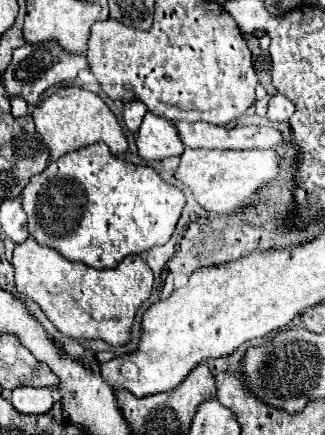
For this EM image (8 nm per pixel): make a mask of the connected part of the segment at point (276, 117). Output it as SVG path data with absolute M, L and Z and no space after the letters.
M275 94L269 102L269 110L267 110L267 118L273 122L287 122L295 112L293 102L289 102L285 96Z

